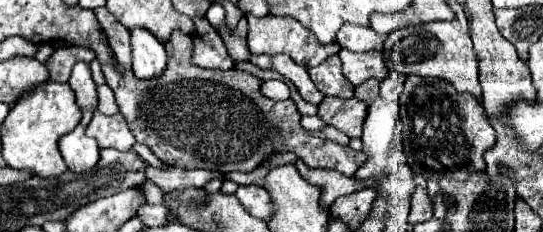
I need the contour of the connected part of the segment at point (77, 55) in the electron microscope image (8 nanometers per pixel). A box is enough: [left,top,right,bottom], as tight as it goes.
[46,46,94,83]

